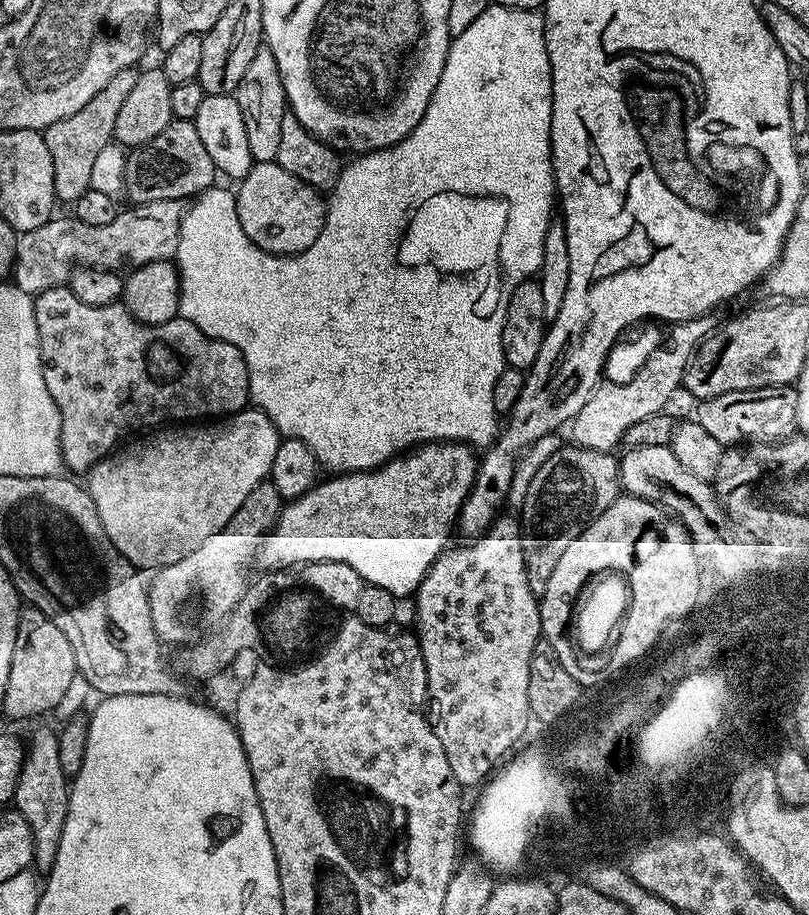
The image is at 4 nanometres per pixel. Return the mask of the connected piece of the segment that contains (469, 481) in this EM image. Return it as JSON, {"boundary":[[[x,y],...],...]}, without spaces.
{"boundary":[[[425,442],[399,456],[396,457],[394,460],[388,460],[382,467],[375,469],[371,472],[346,472],[343,474],[336,474],[333,475],[331,478],[332,480],[324,480],[321,479],[319,482],[317,482],[316,485],[313,486],[313,488],[308,491],[306,494],[302,494],[300,497],[297,498],[297,500],[289,500],[287,503],[281,507],[280,510],[280,516],[276,520],[275,524],[273,524],[272,528],[269,530],[269,532],[264,535],[264,539],[260,541],[258,545],[258,564],[260,560],[260,564],[262,567],[261,569],[264,570],[271,570],[271,569],[287,569],[292,570],[295,569],[295,564],[297,566],[303,566],[306,564],[313,564],[314,562],[346,562],[346,566],[350,566],[353,570],[358,570],[358,574],[363,578],[365,584],[373,584],[374,586],[382,586],[382,590],[390,590],[390,594],[394,594],[397,598],[404,598],[404,596],[411,597],[413,593],[415,593],[416,588],[418,585],[422,582],[422,578],[428,573],[430,570],[430,566],[436,561],[441,552],[444,551],[445,548],[449,547],[450,540],[448,540],[448,535],[451,534],[452,528],[453,532],[454,529],[457,527],[458,521],[460,519],[460,511],[462,510],[462,506],[466,502],[466,498],[470,494],[470,490],[474,485],[476,484],[476,469],[478,467],[478,456],[477,453],[472,453],[473,449],[469,447],[467,443],[464,442]]]}

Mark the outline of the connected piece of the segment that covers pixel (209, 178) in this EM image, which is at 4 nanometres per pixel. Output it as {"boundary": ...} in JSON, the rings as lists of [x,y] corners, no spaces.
{"boundary":[[[171,120],[150,142],[143,144],[141,148],[131,149],[124,161],[124,191],[125,197],[129,196],[132,204],[145,204],[146,202],[158,202],[159,200],[184,200],[195,198],[207,188],[217,183],[218,173],[214,162],[210,162],[210,154],[206,154],[206,146],[202,146],[202,138],[198,138],[198,130],[195,123],[190,120]]]}

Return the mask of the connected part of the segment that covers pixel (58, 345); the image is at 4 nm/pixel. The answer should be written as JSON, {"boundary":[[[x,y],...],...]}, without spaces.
{"boundary":[[[68,286],[41,292],[35,297],[35,302],[34,318],[38,322],[46,390],[50,390],[54,406],[58,406],[60,449],[63,467],[69,468],[69,473],[91,472],[99,460],[103,460],[121,443],[119,440],[124,432],[139,433],[169,422],[204,422],[212,418],[208,416],[227,418],[249,407],[248,371],[244,355],[230,342],[202,334],[194,322],[177,318],[161,324],[143,324],[135,320],[120,302],[86,306],[86,302],[79,300]]]}

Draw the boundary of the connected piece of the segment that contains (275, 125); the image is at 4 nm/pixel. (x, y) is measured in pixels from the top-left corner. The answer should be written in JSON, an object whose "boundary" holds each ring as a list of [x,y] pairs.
{"boundary":[[[261,46],[256,51],[234,95],[242,110],[242,122],[246,122],[246,143],[250,146],[253,161],[257,164],[273,163],[282,135],[282,118],[289,115],[290,109],[282,76],[278,74],[278,64],[274,62],[274,54],[270,54],[267,46]]]}

